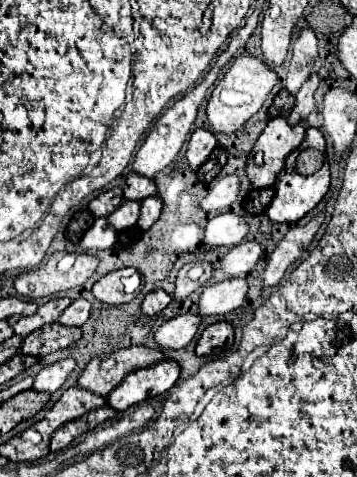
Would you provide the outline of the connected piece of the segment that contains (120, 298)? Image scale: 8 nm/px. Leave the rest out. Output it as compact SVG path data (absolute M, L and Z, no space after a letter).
M121 268L121 270L113 270L109 274L105 274L101 280L97 280L91 288L93 296L105 304L113 304L113 306L119 306L119 304L125 304L125 302L131 302L137 292L133 294L127 294L123 290L123 284L121 284L121 278L123 276L131 276L135 274L135 268Z

